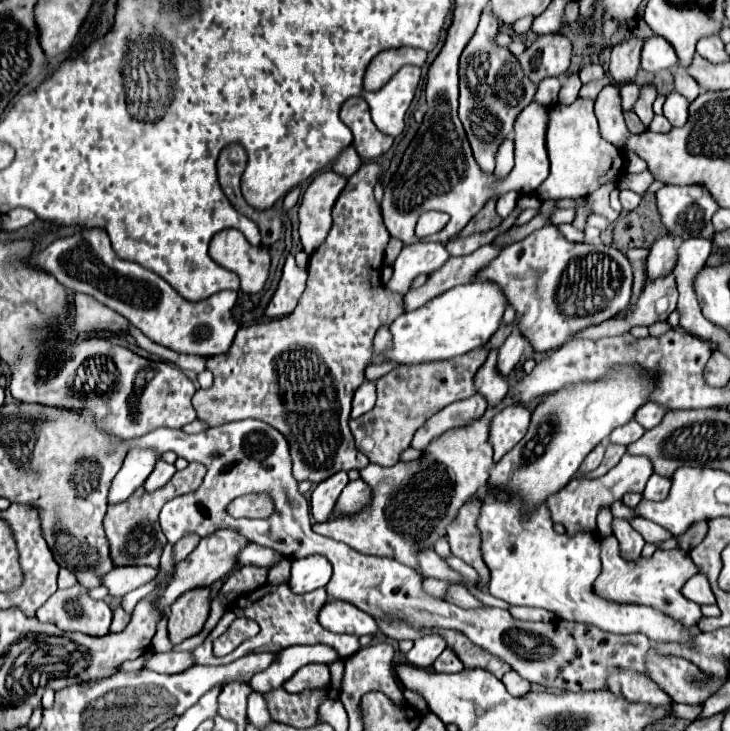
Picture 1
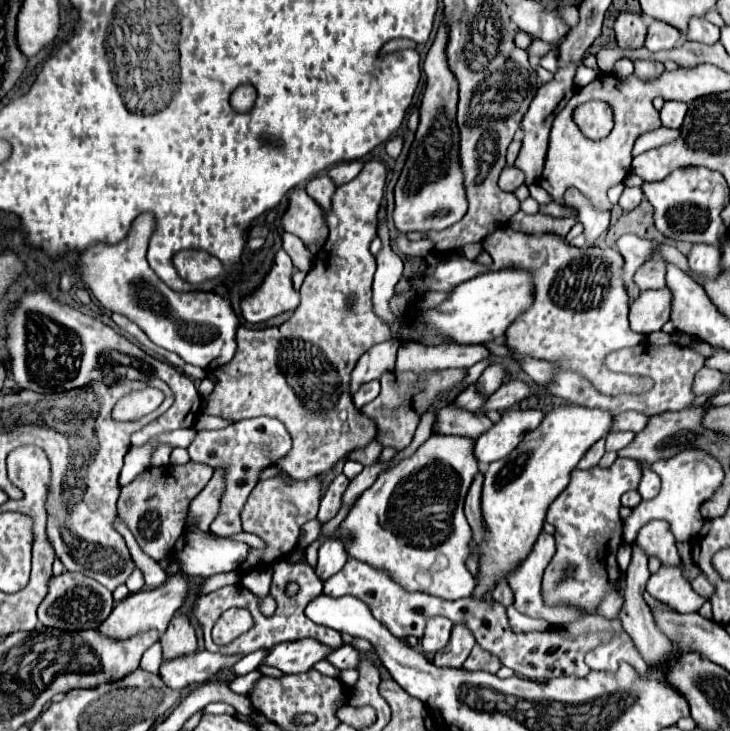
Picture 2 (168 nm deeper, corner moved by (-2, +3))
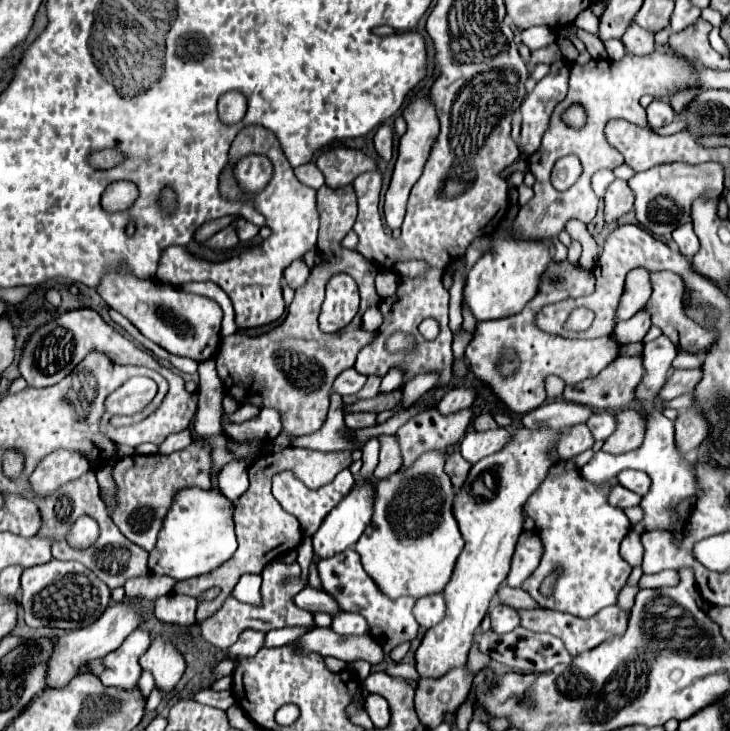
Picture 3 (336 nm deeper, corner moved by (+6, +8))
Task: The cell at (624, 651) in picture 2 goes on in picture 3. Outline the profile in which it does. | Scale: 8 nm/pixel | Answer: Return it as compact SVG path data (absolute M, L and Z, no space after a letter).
M618 606L602 608L592 618L578 618L578 616L570 616L570 614L564 614L558 610L550 610L550 608L518 610L518 612L522 614L522 626L524 628L528 628L532 632L548 632L548 634L560 638L572 656L588 652L588 650L600 646L602 642L606 642L614 636L622 636L626 632L626 626L628 626L628 618L626 618L626 614L622 614L622 610L618 610Z

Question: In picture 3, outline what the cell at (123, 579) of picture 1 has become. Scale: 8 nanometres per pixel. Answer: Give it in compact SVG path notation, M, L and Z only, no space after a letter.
M146 574L138 578L130 578L124 584L126 596L128 598L146 598L146 600L158 600L162 594L174 592L174 586L178 580L170 576L156 576L156 574Z

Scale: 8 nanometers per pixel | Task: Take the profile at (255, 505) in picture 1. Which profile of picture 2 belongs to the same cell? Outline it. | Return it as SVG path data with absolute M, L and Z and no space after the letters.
M282 475L270 477L266 481L260 481L242 511L242 527L246 533L254 533L264 541L264 549L250 549L250 555L246 557L246 561L242 563L242 567L238 567L240 573L246 573L250 569L258 569L258 567L268 567L272 565L276 559L284 559L290 553L294 553L298 549L298 537L300 537L300 527L314 519L318 513L318 505L322 499L322 479L304 479L304 481L290 481L286 483Z

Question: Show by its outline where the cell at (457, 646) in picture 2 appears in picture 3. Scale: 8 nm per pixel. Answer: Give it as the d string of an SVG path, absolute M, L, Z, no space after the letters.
M520 426L502 450L472 466L466 484L456 494L454 516L466 544L458 556L454 574L450 578L452 582L444 588L446 616L438 626L426 632L416 650L416 670L422 678L438 678L446 674L446 670L466 662L474 630L480 626L484 614L488 612L490 600L510 570L518 536L524 530L524 504L528 496L534 494L546 480L554 464L552 450L556 448L560 434L562 430L548 426Z

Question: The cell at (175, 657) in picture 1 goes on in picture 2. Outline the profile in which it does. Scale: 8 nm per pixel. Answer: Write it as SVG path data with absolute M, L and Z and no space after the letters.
M196 651L192 655L164 661L160 667L160 675L164 677L164 683L170 689L184 689L190 683L208 681L222 669L230 669L234 663L238 663L238 657L242 659L242 655L218 655L210 651Z

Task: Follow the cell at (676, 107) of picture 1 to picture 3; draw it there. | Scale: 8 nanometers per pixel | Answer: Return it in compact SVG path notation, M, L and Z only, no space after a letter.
M652 100L646 108L648 112L648 124L650 128L660 128L664 124L670 124L676 118L674 108L666 100Z

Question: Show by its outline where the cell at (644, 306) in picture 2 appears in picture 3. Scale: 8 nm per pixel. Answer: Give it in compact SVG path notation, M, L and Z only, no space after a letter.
M640 310L636 312L632 318L624 320L624 322L618 322L616 328L614 328L614 336L618 338L618 342L622 344L630 344L630 342L640 342L646 332L650 330L652 322L650 322L650 314L646 310Z

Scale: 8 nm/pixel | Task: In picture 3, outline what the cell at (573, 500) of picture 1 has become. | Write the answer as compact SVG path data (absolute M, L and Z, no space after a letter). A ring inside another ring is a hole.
M558 460L546 482L534 492L524 510L536 522L536 532L544 542L544 556L540 566L522 586L542 608L554 608L578 618L590 618L598 610L616 602L618 590L626 584L632 566L622 560L618 546L630 532L630 520L620 508L608 504L608 492L616 484L616 478L596 484L580 474L580 468L572 460ZM552 568L562 568L562 576L554 586L554 594L544 598L538 588Z

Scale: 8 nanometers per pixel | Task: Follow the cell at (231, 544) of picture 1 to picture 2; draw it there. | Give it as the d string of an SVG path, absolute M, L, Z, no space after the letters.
M174 575L168 583L156 587L156 589L142 589L138 593L132 593L124 601L116 603L114 611L110 613L106 623L102 623L98 627L98 631L110 639L130 639L139 633L150 631L150 629L164 633L170 619L180 609L186 593L188 593L188 579L184 575Z

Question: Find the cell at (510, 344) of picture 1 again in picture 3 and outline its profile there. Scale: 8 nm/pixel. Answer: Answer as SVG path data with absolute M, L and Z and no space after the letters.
M456 386L456 388L450 388L442 396L442 400L438 402L438 410L442 410L442 414L448 414L448 412L454 412L454 410L472 406L474 400L476 400L476 388L472 388L472 386Z

